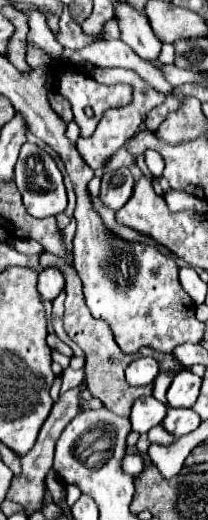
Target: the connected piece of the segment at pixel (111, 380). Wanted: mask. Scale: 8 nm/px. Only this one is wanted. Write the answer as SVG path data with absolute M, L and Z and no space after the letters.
M43 253L39 257L39 263L47 269L47 267L55 267L63 273L67 285L65 285L65 293L67 293L67 299L65 299L65 315L63 315L63 325L65 325L65 331L69 333L69 337L85 351L85 377L87 377L87 389L93 393L93 397L99 397L103 401L103 405L113 411L115 415L129 415L129 409L133 405L133 401L137 397L143 397L143 395L151 395L151 387L131 387L127 385L125 381L125 369L127 365L139 355L139 357L157 357L161 361L161 369L179 369L177 367L177 361L171 361L171 357L167 357L165 353L159 353L151 347L143 347L139 349L137 353L121 353L121 349L117 347L115 343L115 337L113 337L113 331L111 327L101 321L101 319L95 319L87 305L85 305L85 299L83 299L83 291L81 291L81 279L77 275L77 271L73 269L73 265L65 263L61 257L57 255L51 255L51 253Z

